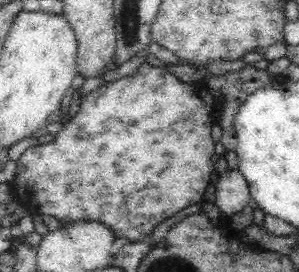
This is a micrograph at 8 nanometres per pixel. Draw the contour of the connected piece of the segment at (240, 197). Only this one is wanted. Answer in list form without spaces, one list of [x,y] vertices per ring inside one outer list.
[[[228,169],[220,173],[214,195],[216,209],[227,217],[238,213],[251,200],[248,184],[239,170]]]

